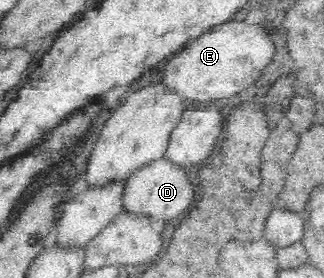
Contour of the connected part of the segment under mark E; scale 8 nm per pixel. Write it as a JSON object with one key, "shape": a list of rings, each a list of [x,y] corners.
{"shape":[[[232,23],[232,29],[224,27],[224,24],[214,26],[210,31],[199,35],[197,38],[186,42],[183,48],[171,58],[166,60],[164,73],[162,73],[162,85],[179,95],[188,107],[203,107],[213,104],[215,100],[226,99],[238,96],[243,89],[246,89],[259,78],[261,71],[268,65],[270,57],[274,55],[274,47],[270,43],[270,37],[264,33],[261,25],[248,25],[248,27],[236,27]]]}

